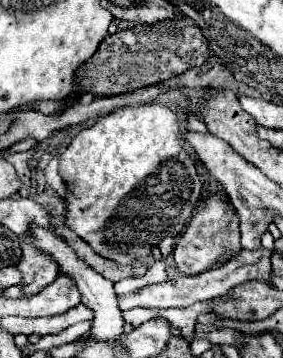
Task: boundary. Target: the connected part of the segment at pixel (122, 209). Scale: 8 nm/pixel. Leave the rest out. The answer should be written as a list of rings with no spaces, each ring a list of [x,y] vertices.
[[[137,105],[117,109],[95,125],[81,129],[69,147],[59,155],[59,175],[65,183],[65,225],[73,229],[93,251],[121,265],[153,255],[153,247],[165,237],[177,237],[193,217],[201,183],[191,155],[183,149],[177,115],[163,105]]]

